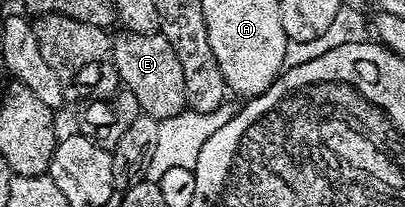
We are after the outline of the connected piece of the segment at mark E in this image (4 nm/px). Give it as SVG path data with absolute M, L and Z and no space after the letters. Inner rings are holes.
M124 29L118 32L113 35L117 78L124 90L135 93L135 101L139 101L142 112L160 121L186 110L183 65L179 65L179 57L175 57L175 49L171 49L167 37L160 33L144 35Z

